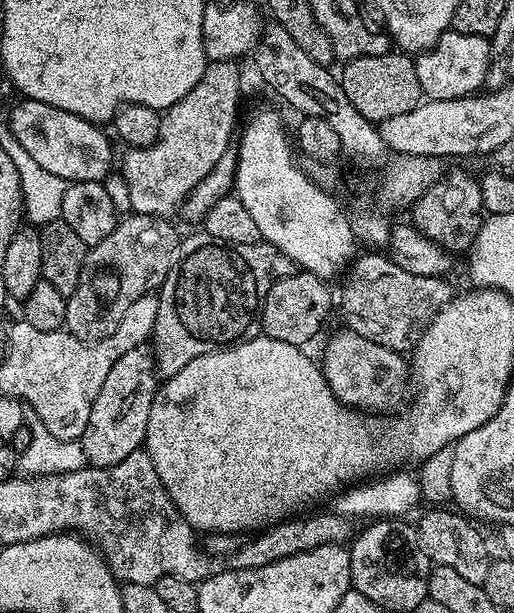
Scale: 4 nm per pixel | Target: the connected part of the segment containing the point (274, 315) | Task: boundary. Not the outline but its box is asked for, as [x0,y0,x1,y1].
[261,271,333,347]

